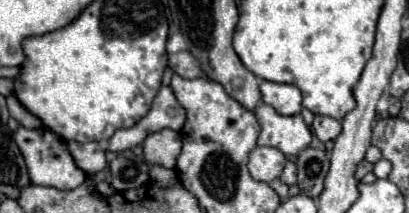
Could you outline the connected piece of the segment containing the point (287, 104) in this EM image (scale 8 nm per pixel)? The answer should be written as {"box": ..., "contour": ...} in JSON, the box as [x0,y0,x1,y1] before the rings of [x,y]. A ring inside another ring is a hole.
{"box":[260,80,302,116],"contour":[[[262,80],[260,92],[262,92],[262,100],[268,106],[272,106],[278,114],[292,116],[302,110],[302,94],[292,84],[278,84],[278,82]]]}

